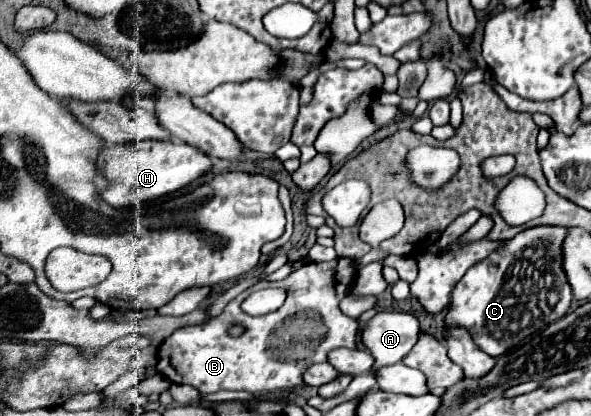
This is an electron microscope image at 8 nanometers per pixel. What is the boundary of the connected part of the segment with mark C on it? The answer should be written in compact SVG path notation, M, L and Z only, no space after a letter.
M531 227L521 231L517 237L503 241L503 245L495 253L491 253L487 261L473 265L451 293L451 305L445 315L445 333L449 329L461 327L469 331L473 343L479 345L487 355L503 357L511 349L517 349L531 337L539 335L549 323L561 319L569 311L573 299L571 287L567 285L561 267L561 243L565 235L565 227Z

